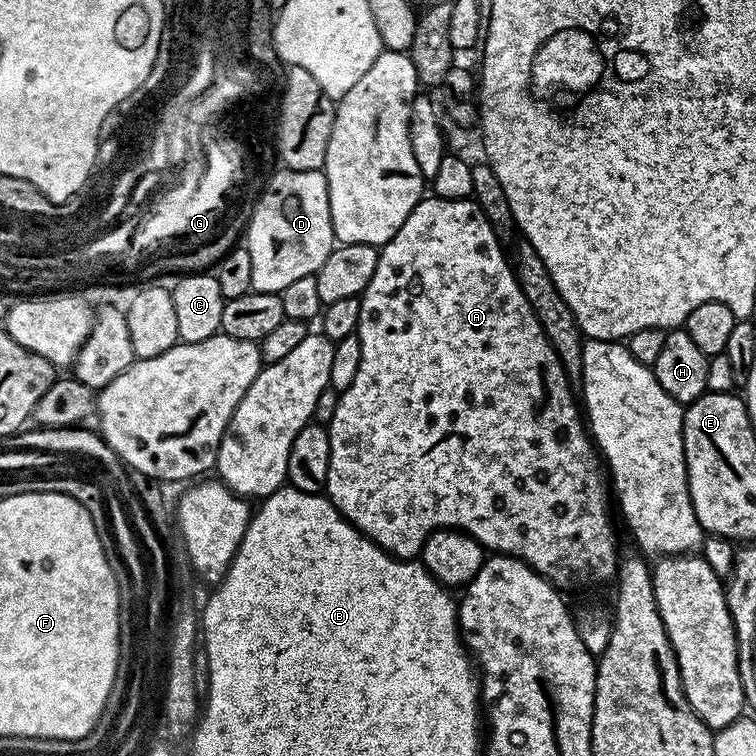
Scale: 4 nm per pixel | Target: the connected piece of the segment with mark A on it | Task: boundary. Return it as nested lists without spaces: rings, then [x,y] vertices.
[[[422,198],[414,206],[412,213],[402,222],[398,234],[390,238],[388,243],[380,248],[378,258],[378,270],[374,270],[374,278],[366,286],[363,296],[360,297],[362,314],[356,327],[356,334],[362,346],[362,362],[358,362],[358,374],[354,374],[354,382],[346,391],[339,393],[334,418],[327,424],[328,437],[330,438],[330,470],[328,471],[328,487],[326,495],[332,501],[332,505],[338,509],[343,516],[356,527],[364,536],[370,537],[374,543],[382,550],[386,550],[391,556],[398,557],[399,560],[410,560],[419,557],[420,551],[424,548],[424,543],[428,540],[431,532],[438,532],[442,528],[451,528],[472,536],[489,553],[501,556],[517,556],[519,560],[527,562],[531,568],[542,578],[546,578],[558,590],[564,588],[592,588],[595,584],[604,584],[608,579],[615,577],[618,572],[618,555],[616,556],[616,532],[612,529],[612,516],[608,513],[608,500],[610,504],[610,488],[606,483],[605,473],[602,471],[602,464],[599,459],[592,460],[594,456],[594,444],[586,431],[585,421],[582,419],[581,409],[572,401],[573,389],[568,383],[568,375],[564,372],[564,367],[560,365],[560,360],[556,356],[556,351],[550,346],[530,302],[522,294],[522,290],[516,281],[516,274],[512,271],[512,266],[506,252],[500,249],[501,237],[498,235],[491,222],[486,218],[486,214],[480,209],[480,205],[475,199],[467,200],[442,200],[439,198]]]

